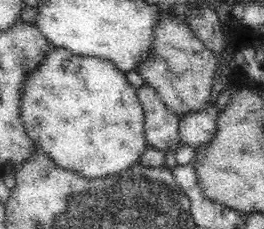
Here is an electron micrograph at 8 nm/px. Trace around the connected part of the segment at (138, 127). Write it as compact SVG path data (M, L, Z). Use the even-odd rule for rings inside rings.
M53 48L51 53L47 55L47 59L43 61L41 67L27 75L27 81L25 81L25 87L23 87L21 118L24 127L27 128L28 135L31 136L36 147L47 151L48 156L61 167L68 168L69 171L75 171L77 174L89 179L104 178L106 175L113 176L129 169L129 167L133 167L133 165L138 165L139 157L145 150L149 149L147 136L144 132L144 108L141 107L137 88L125 78L125 74L124 71L117 69L109 60L80 56L63 48Z

